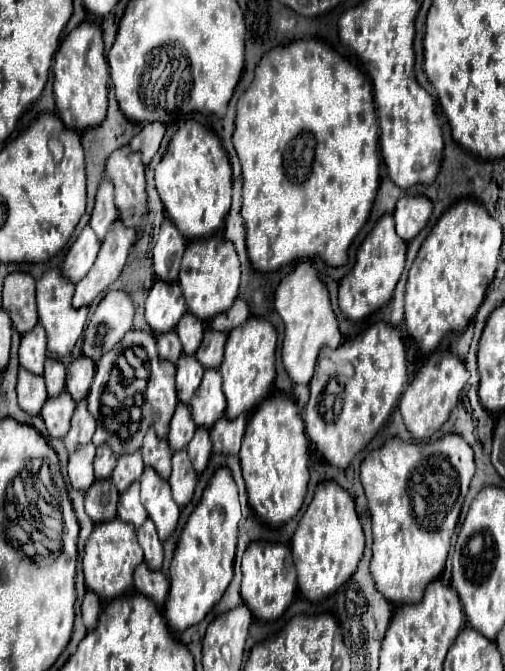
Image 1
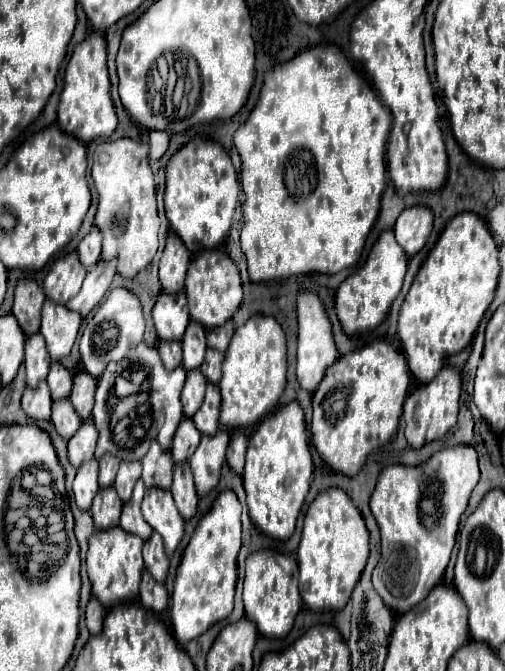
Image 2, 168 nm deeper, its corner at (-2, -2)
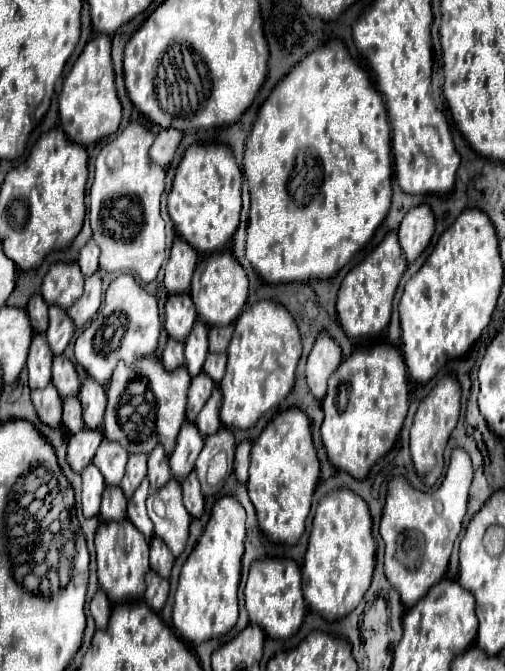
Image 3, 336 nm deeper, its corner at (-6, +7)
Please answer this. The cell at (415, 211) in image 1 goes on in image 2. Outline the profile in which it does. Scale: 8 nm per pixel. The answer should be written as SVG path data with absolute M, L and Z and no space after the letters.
M410 207L400 213L394 225L394 235L408 257L416 255L426 245L432 231L432 221L434 215L428 207Z

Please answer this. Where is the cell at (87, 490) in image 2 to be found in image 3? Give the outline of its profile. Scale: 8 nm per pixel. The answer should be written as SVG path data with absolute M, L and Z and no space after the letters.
M90 464L86 470L82 470L82 510L84 516L98 516L100 512L100 496L104 490L104 478L100 470Z

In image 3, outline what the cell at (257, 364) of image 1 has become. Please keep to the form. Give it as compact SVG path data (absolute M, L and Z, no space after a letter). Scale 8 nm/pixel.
M262 300L262 302L248 306L236 320L236 330L234 330L234 336L232 336L228 352L226 352L228 366L226 366L226 374L220 382L220 390L224 396L222 410L220 410L222 424L226 428L246 430L246 428L254 426L264 412L278 406L294 386L294 370L296 370L298 358L300 358L300 352L302 352L302 344L300 344L300 334L298 334L296 322L282 304L272 302L272 300Z

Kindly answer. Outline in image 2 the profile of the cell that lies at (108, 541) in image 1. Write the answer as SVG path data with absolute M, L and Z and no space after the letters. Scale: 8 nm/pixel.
M120 527L96 531L92 535L88 553L86 553L86 569L92 583L92 595L100 599L100 603L104 603L106 609L138 597L138 583L144 569L142 545L144 541L138 535L126 533Z

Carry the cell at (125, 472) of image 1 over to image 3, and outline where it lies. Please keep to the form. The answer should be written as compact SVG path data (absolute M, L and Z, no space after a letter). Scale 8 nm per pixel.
M132 454L132 456L128 458L126 474L124 474L122 482L120 482L126 498L132 498L132 494L136 492L136 488L138 488L140 482L142 482L142 478L146 476L146 460L148 460L146 454Z

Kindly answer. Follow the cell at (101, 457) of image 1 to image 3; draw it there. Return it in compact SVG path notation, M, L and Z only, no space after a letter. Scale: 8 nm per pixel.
M102 440L102 444L100 444L100 448L98 448L98 452L96 452L92 462L102 472L106 484L116 486L124 476L126 460L128 460L128 452L118 442Z

